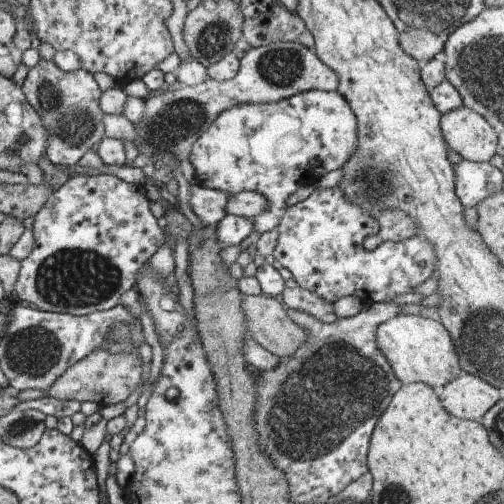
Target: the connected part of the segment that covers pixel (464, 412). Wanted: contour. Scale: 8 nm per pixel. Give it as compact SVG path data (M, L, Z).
M462 371L439 390L439 398L450 414L482 421L484 414L500 400L500 394L479 376Z

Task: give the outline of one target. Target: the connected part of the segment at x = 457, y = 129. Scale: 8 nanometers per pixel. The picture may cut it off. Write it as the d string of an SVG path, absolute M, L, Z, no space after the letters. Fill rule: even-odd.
M464 105L441 115L440 126L448 148L463 160L488 162L497 153L499 140L494 128Z

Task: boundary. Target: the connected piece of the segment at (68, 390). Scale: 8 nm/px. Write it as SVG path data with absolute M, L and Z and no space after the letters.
M106 347L94 350L86 358L70 365L68 370L47 388L46 396L58 400L90 400L99 406L106 407L111 404L125 401L138 387L142 377L142 359L140 355L120 352L112 354Z

